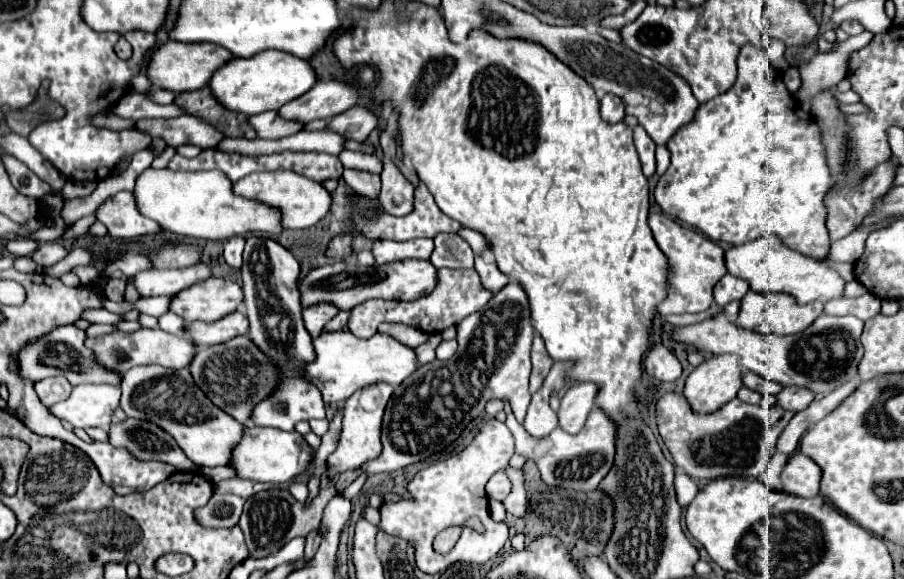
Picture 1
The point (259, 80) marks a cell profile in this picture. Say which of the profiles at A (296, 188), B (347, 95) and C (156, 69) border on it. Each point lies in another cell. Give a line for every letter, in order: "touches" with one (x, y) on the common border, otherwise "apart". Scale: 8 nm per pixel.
A: apart
B: touches (297, 97)
C: touches (217, 69)

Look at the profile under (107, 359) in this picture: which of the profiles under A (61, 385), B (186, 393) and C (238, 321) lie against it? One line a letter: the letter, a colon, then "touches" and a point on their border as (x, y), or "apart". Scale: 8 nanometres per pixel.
A: apart
B: touches (155, 364)
C: touches (191, 340)

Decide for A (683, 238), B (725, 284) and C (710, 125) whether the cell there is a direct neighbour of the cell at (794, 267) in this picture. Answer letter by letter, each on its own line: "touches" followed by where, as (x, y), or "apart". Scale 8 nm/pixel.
A: touches (724, 262)
B: touches (741, 279)
C: touches (782, 242)

